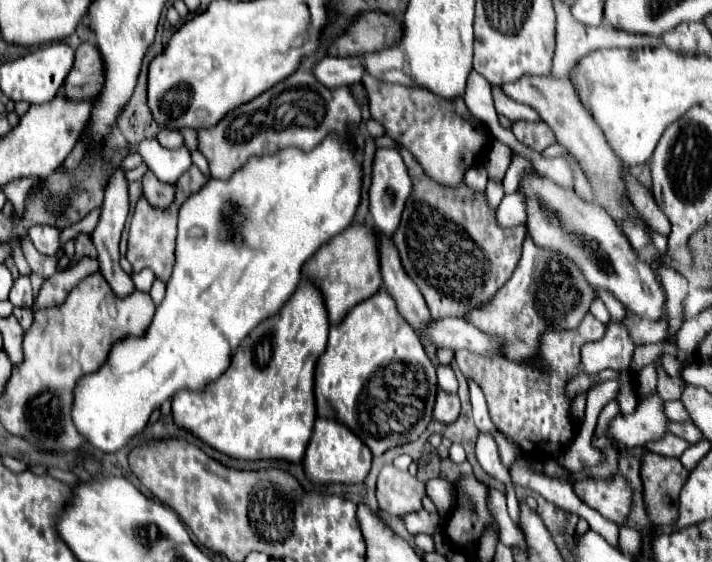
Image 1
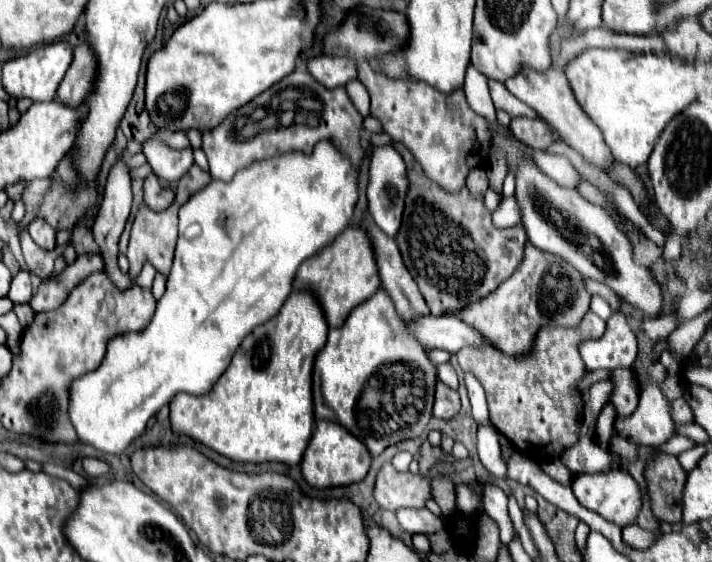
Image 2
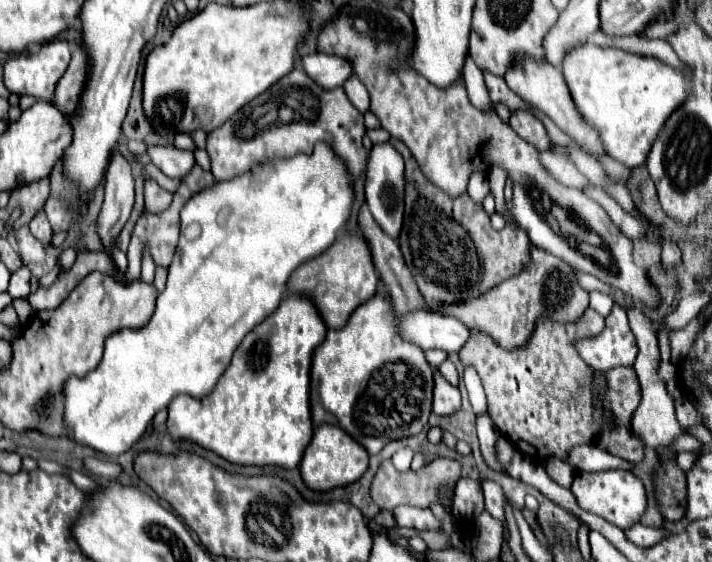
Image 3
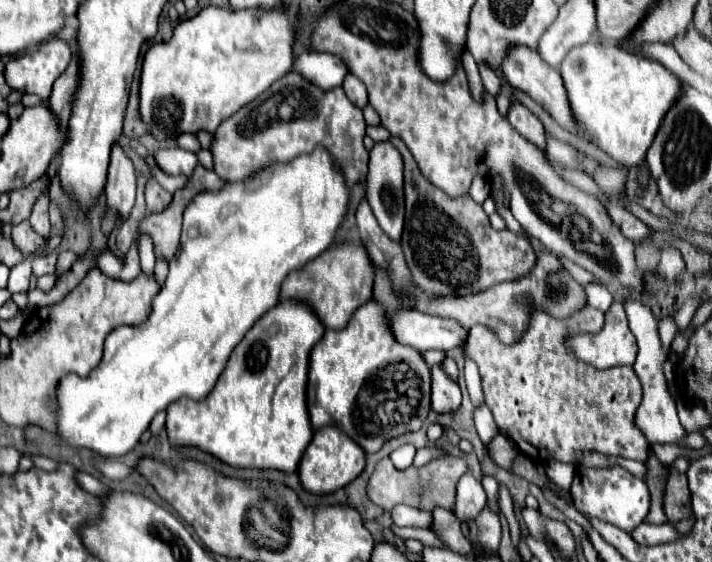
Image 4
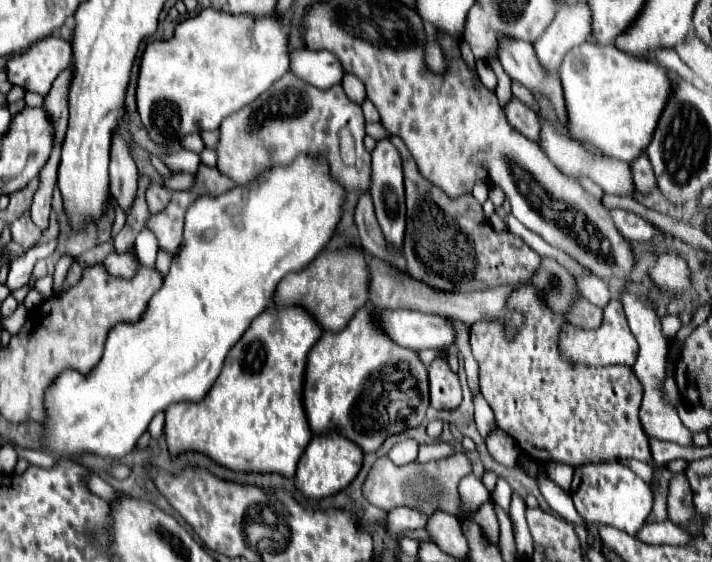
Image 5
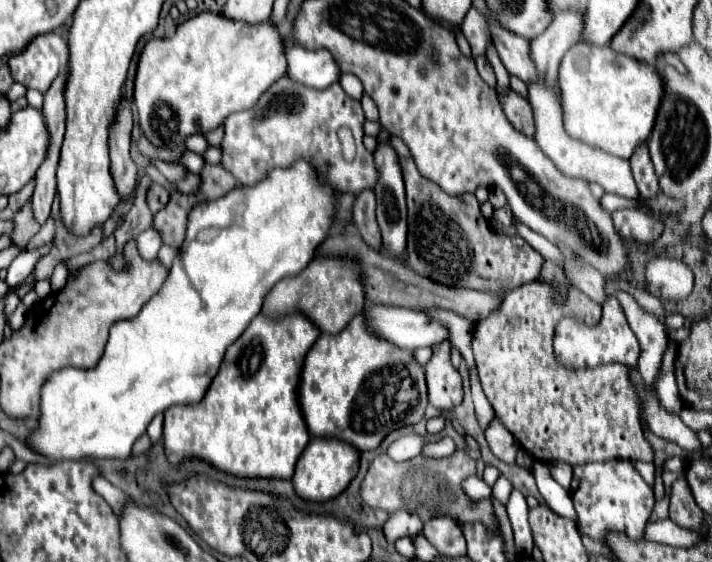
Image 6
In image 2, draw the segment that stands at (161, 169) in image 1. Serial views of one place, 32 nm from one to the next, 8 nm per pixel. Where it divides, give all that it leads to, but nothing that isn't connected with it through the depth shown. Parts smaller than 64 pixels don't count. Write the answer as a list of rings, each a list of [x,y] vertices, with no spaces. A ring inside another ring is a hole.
[[[146,140],[142,144],[142,154],[146,156],[154,174],[168,182],[176,182],[194,164],[190,148],[172,150],[158,140]]]

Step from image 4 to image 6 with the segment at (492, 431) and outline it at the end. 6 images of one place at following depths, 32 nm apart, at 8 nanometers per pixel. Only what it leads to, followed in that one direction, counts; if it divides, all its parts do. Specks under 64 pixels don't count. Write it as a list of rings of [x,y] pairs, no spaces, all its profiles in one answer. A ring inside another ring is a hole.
[[[474,370],[472,376],[470,376],[470,384],[472,384],[472,400],[474,400],[474,406],[476,406],[476,420],[482,428],[482,432],[488,428],[488,424],[492,422],[494,418],[494,412],[492,412],[492,406],[488,404],[480,384],[478,384],[478,372]]]

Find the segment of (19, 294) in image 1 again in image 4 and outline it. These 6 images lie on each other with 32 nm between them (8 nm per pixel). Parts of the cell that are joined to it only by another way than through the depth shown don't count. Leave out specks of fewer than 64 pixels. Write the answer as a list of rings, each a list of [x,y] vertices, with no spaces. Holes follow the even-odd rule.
[[[24,258],[24,260],[22,260],[18,266],[14,266],[14,268],[10,270],[8,292],[10,292],[10,294],[28,292],[30,276],[32,276],[32,260],[30,260],[30,258]]]

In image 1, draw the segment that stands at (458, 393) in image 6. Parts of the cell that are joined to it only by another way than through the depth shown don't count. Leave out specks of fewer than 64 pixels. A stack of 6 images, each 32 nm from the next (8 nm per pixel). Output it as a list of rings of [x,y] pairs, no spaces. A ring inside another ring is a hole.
[[[438,392],[436,406],[434,406],[434,418],[442,424],[454,424],[460,414],[460,400],[458,396],[448,396],[446,392]]]

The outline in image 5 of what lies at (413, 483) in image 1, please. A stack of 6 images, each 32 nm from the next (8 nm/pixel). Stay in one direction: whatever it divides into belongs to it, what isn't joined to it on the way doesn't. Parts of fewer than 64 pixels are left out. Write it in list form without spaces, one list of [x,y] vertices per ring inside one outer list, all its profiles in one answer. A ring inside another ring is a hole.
[[[452,454],[442,460],[434,460],[428,464],[412,462],[408,466],[396,466],[388,456],[382,456],[376,460],[372,472],[366,478],[364,484],[364,496],[370,504],[392,510],[396,506],[410,506],[426,514],[434,514],[436,508],[450,512],[454,516],[460,516],[460,496],[458,496],[458,482],[462,476],[470,474],[472,466],[466,458],[466,454]]]

